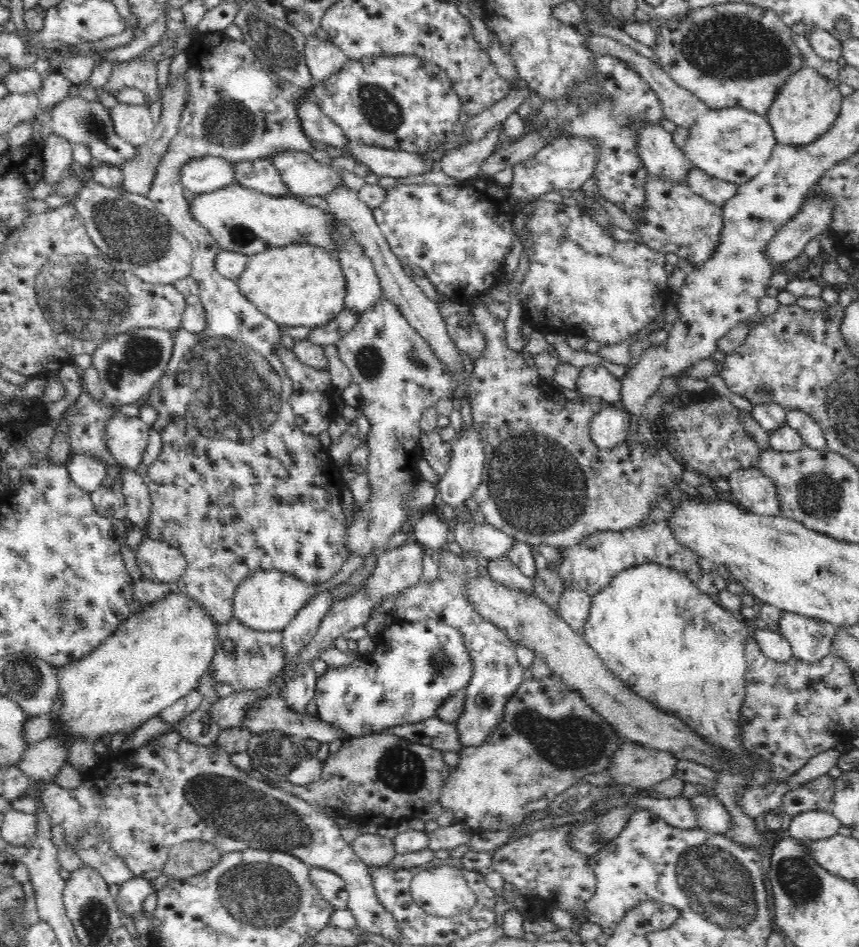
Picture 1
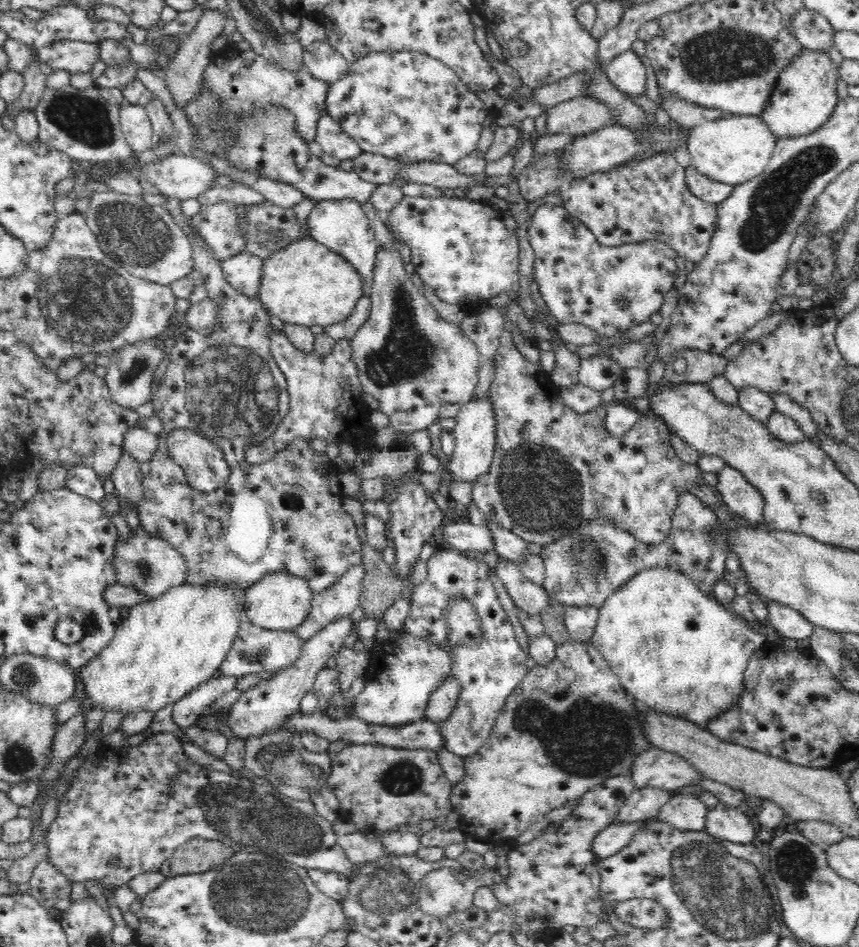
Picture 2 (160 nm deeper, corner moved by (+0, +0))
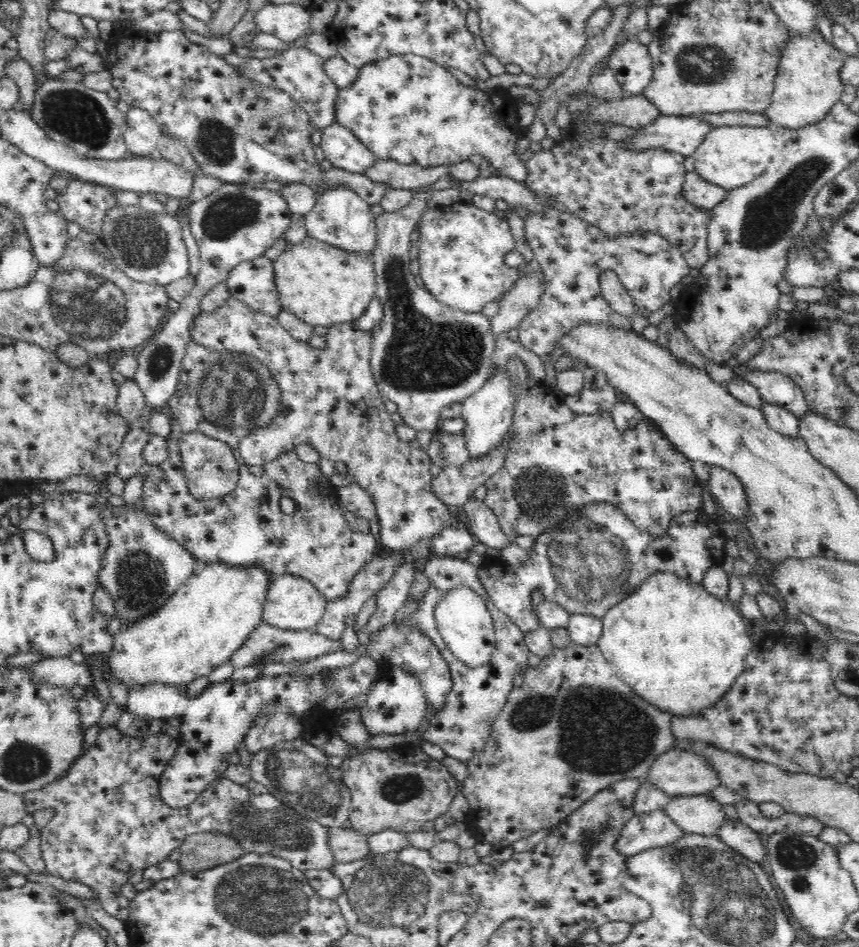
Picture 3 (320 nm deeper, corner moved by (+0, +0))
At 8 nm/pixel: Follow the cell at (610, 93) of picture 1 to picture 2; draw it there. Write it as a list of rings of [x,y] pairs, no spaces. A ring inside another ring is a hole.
[[[630,49],[607,61],[604,69],[615,88],[634,98],[646,94],[647,73],[642,58]]]

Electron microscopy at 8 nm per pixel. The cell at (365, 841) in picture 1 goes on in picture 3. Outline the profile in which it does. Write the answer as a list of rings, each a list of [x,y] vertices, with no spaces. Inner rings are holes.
[[[330,827],[329,833],[329,845],[338,863],[351,863],[371,853],[369,835],[344,827]]]

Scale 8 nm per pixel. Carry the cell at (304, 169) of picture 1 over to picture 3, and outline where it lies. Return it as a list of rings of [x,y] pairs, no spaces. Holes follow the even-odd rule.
[[[115,24],[115,29],[112,32],[112,39],[108,43],[111,47],[116,47],[116,53],[118,54],[118,60],[114,62],[114,66],[110,69],[110,72],[113,75],[113,87],[119,92],[120,95],[119,100],[129,104],[131,108],[148,111],[154,117],[154,119],[156,119],[156,122],[160,124],[162,131],[172,133],[172,135],[181,136],[182,141],[187,145],[187,148],[194,156],[194,159],[196,159],[196,162],[198,162],[199,168],[202,168],[202,171],[204,171],[206,175],[222,179],[222,181],[226,181],[227,183],[262,183],[277,180],[278,182],[283,182],[286,185],[305,184],[306,186],[320,186],[320,184],[324,184],[327,179],[327,190],[340,187],[349,188],[370,206],[378,204],[380,199],[383,197],[383,194],[386,192],[386,189],[388,189],[385,184],[376,184],[362,173],[350,172],[338,168],[322,170],[318,160],[315,158],[316,154],[314,153],[314,146],[311,141],[311,134],[314,132],[314,129],[310,126],[309,116],[291,99],[291,95],[278,91],[278,89],[261,88],[256,84],[252,85],[250,81],[242,79],[242,77],[235,72],[235,68],[228,64],[224,58],[216,56],[216,54],[210,52],[210,50],[208,50],[206,47],[190,42],[190,40],[186,38],[186,34],[182,33],[182,31],[174,30],[154,33],[151,31],[137,31],[130,24],[125,26]],[[120,42],[127,42],[128,47],[119,47]]]

